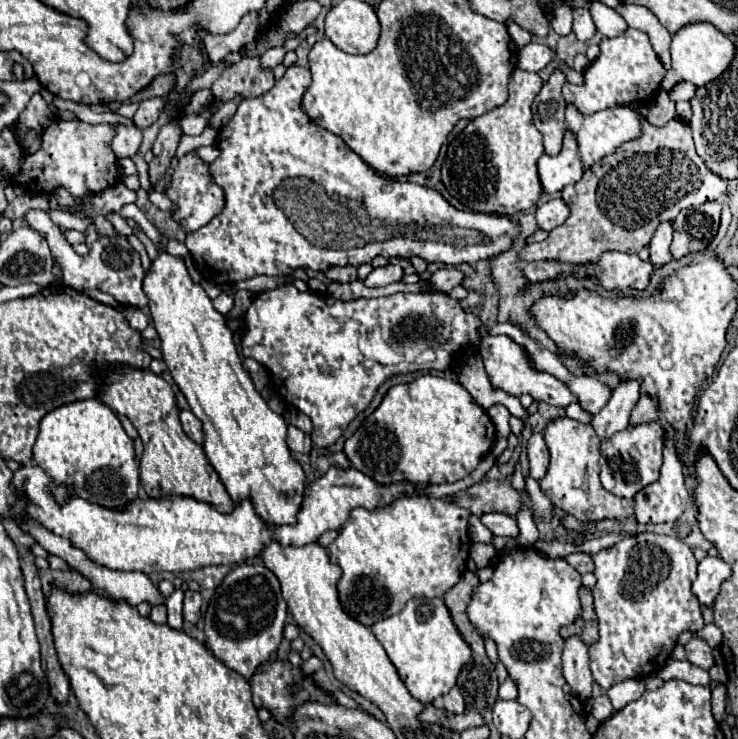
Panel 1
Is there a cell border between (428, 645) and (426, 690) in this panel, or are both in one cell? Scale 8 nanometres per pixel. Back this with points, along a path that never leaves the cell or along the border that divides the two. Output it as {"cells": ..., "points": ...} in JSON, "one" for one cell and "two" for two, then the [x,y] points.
{"cells":"one","points":[[426,668]]}

